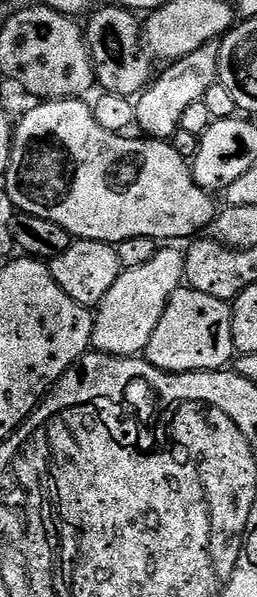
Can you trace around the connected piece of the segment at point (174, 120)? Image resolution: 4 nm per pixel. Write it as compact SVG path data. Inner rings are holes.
M220 40L206 42L194 54L171 61L164 73L157 75L152 83L140 93L135 101L137 129L141 128L145 137L153 140L168 140L180 129L182 114L187 107L194 106L204 98L206 90L218 82L220 75Z

